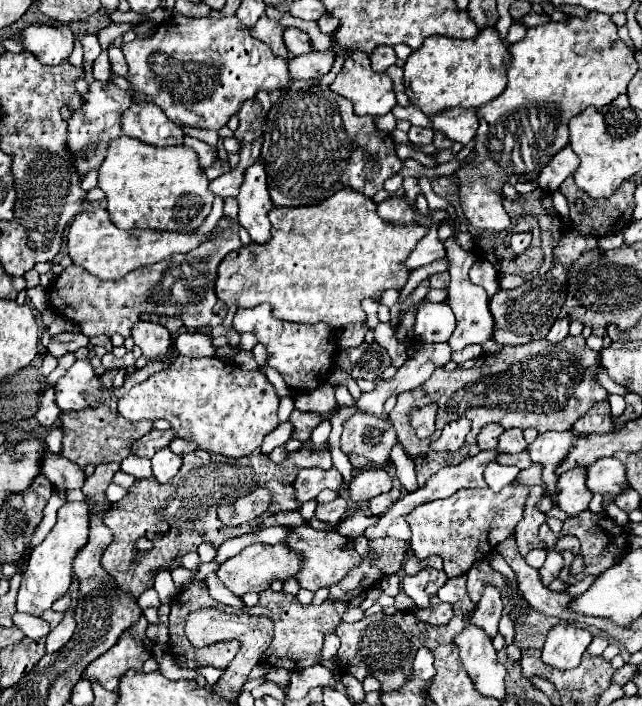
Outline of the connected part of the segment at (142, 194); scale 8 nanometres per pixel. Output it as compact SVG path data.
M121 137L111 141L107 157L99 169L97 185L105 191L107 199L107 211L111 213L111 221L119 225L119 229L157 229L157 231L195 231L201 227L205 217L211 211L213 203L213 193L209 191L209 181L203 173L203 169L197 163L197 153L185 145L179 147L151 147L143 145L141 141Z

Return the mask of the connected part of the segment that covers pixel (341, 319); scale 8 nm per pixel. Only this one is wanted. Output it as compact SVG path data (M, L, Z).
M341 189L329 199L309 207L273 207L271 241L265 245L249 243L239 251L229 253L219 265L215 293L227 305L255 307L259 303L271 303L273 315L295 323L327 323L335 329L349 323L363 323L367 319L361 309L363 299L381 301L385 289L401 291L407 283L409 269L403 265L417 241L427 235L423 225L391 225L377 217L377 205L355 189Z

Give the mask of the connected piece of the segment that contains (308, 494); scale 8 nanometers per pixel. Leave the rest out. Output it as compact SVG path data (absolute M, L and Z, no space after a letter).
M301 469L295 481L295 491L297 491L297 501L305 503L315 499L323 489L333 489L337 491L343 483L343 477L337 469Z

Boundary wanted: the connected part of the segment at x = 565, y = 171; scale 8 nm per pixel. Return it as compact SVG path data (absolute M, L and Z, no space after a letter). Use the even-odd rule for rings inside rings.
M567 145L563 147L551 161L549 165L541 171L537 183L541 189L545 191L557 191L559 185L575 173L575 169L579 167L579 157L573 153L573 149Z

